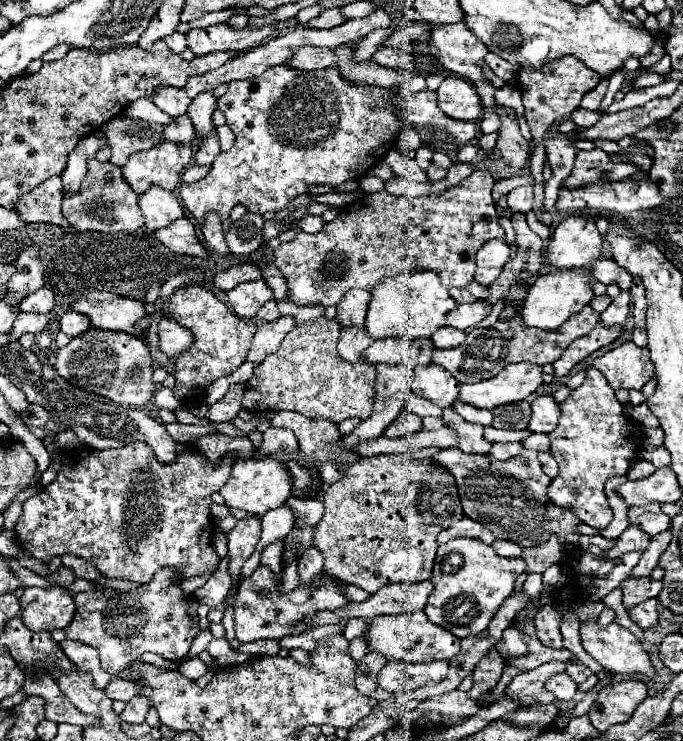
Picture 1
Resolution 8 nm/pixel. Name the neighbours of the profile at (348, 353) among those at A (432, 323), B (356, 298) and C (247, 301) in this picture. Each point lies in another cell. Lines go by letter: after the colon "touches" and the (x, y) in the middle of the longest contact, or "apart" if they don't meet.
A: touches (369, 333)
B: touches (354, 327)
C: apart

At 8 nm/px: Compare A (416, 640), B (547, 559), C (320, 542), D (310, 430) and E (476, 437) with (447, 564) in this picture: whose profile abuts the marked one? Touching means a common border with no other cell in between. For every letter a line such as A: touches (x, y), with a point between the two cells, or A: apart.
A: touches (440, 626)
B: touches (524, 563)
C: touches (433, 562)
D: apart
E: apart

